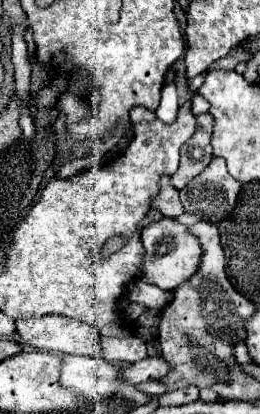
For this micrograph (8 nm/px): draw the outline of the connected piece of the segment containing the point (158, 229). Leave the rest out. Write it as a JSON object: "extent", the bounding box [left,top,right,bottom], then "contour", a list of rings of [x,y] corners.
{"extent":[141,217,203,289],"contour":[[[163,217],[161,221],[149,223],[147,227],[143,227],[141,231],[141,243],[145,247],[145,261],[143,261],[143,279],[151,285],[157,285],[161,289],[175,289],[181,283],[185,283],[191,275],[197,273],[201,257],[203,257],[203,249],[199,239],[189,233],[189,229],[181,223],[175,223],[169,217]]]}

